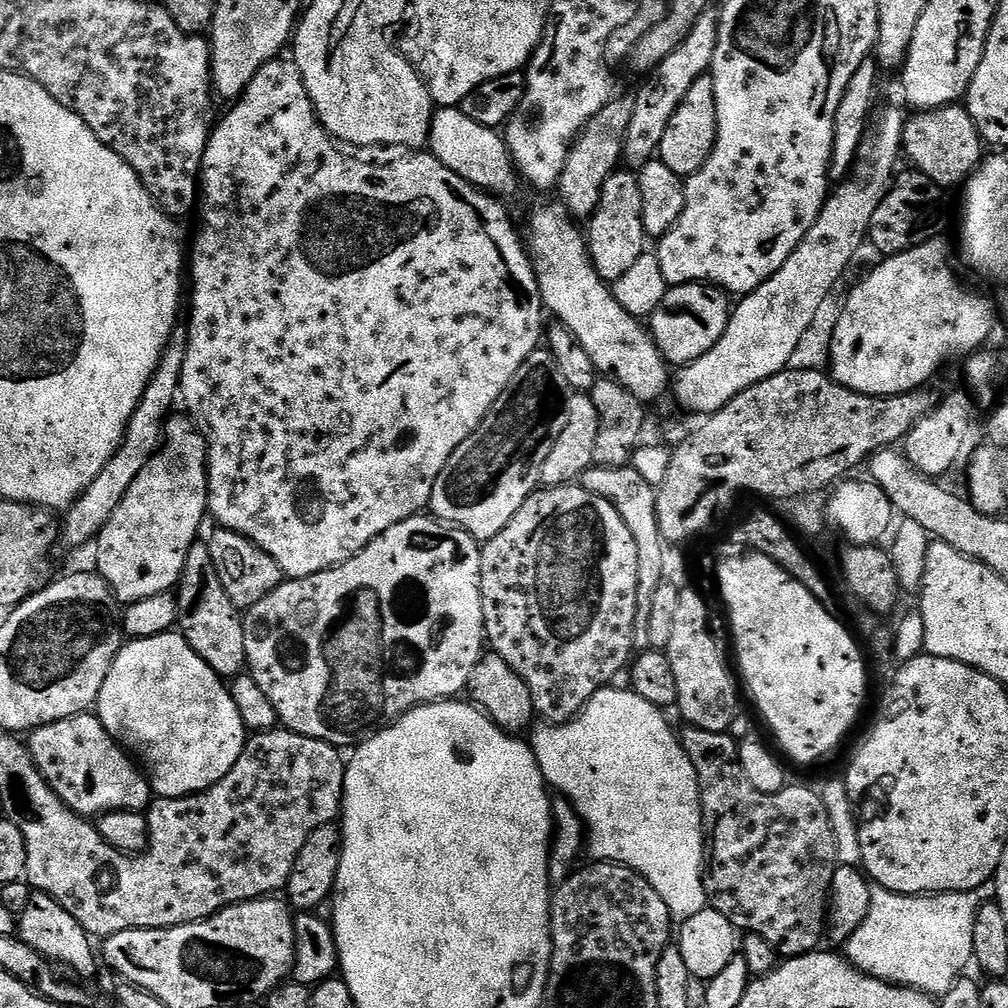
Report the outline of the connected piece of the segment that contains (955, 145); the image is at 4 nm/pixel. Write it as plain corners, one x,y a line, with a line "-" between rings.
947,104
929,112
916,112
904,122
903,155
913,169
930,178
941,190
963,185
980,166
982,141
967,107

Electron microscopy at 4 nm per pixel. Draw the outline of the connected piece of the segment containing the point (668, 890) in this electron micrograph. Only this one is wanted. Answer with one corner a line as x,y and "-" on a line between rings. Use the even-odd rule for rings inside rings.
607,687
598,690
598,694
594,694
594,698
590,698
590,702
586,702
583,710
570,723
549,724
544,722
539,725
541,728
533,727
530,743
532,753
536,756
536,761
542,770
544,781
548,783
549,789
553,793
560,792
556,794
567,800
572,809
584,821
587,855
592,855
591,859
596,862
624,864
630,870
637,872
642,878
646,878
646,882
650,882
650,886
654,886
654,890
658,890
662,902
666,902
673,921
683,922
694,918
694,914
702,914
702,910
708,907
708,899
704,889
704,827
702,826
702,810
700,809
698,774
694,770
686,750
680,744
680,736
677,733
672,733
672,728
668,725
668,720
664,716
667,715
661,709
655,708
650,702
646,702
646,698
638,698
636,692
614,690

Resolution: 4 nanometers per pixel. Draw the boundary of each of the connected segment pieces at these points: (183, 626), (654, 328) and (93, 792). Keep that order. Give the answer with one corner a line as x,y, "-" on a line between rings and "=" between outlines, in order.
197,542
193,544
190,554
186,554
186,566
180,576
178,591
175,593
178,614
176,622
180,635
186,638
186,642
214,670
221,678
231,678
241,675
245,671
248,659
246,658
246,634
244,633
244,618
241,609
230,602
230,594
222,587
218,578
218,570
214,570
214,562
210,559
210,550
207,543
=
677,284
669,287
650,317
651,338
669,365
692,364
716,345
728,325
730,303
727,299
729,297
715,286
=
95,714
66,718
62,722
42,726
27,737
26,743
32,761
54,794
58,794
61,802
79,816
99,818
106,812
144,812
154,799
147,775
117,744

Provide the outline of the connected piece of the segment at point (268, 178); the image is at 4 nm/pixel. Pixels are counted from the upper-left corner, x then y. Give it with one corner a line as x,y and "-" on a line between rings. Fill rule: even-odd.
277,58
277,59
275,59
275,60
272,60
272,61
270,61
270,63
269,63
269,64
267,64
267,65
266,65
266,66
262,66
262,70
258,70
258,74
254,74
254,78
253,78
253,79
252,79
252,81
251,81
251,82
250,82
250,86
246,86
246,90
245,90
245,91
244,91
244,92
243,92
243,93
242,93
242,95
241,95
241,96
240,96
240,99
239,99
239,100
237,100
237,101
235,101
235,103
233,103
233,104
232,104
232,105
231,105
231,107
229,107
229,108
232,108
232,109
230,109
230,110
229,110
229,112
228,112
228,113
226,113
226,114
225,114
225,116
224,116
224,117
222,117
222,118
221,118
221,120
220,120
220,117
219,117
219,120
218,120
218,123
217,123
217,124
216,124
216,125
215,125
215,127
213,127
213,129
212,129
212,137
210,137
210,138
209,138
209,139
208,139
208,145
207,145
207,146
206,146
206,150
205,150
205,151
204,151
204,160
203,160
203,162
201,162
201,164
200,164
200,179
199,179
199,181
198,181
198,213
199,213
199,212
200,212
200,229
198,229
198,230
197,230
197,232
196,232
196,241
194,241
194,242
193,242
193,244
192,244
192,241
191,241
191,244
190,244
190,276
191,276
191,272
192,272
192,317
190,317
190,318
189,318
189,320
188,320
188,321
186,321
186,327
187,327
187,329
188,329
188,349
187,349
187,350
186,350
186,363
184,363
184,365
182,365
182,378
181,378
181,379
180,379
180,390
179,390
179,393
178,393
178,396
179,396
179,399
180,399
180,400
181,400
181,401
182,401
182,404
185,404
185,406
186,406
186,407
188,407
188,408
185,408
185,409
186,409
186,412
187,412
187,415
189,415
189,416
191,416
191,417
192,417
192,420
193,420
193,421
194,421
194,423
195,423
195,424
196,424
196,427
197,427
197,428
199,428
199,429
200,429
200,432
201,432
201,434
203,434
203,436
204,436
204,441
205,441
205,442
207,442
207,444
208,444
208,510
209,510
209,513
210,513
210,516
211,516
211,519
213,519
213,518
214,518
214,519
216,519
216,520
217,520
217,521
216,521
216,522
215,522
215,523
216,523
216,524
217,524
217,525
219,525
219,527
222,527
222,528
229,528
229,530
230,530
230,531
232,531
232,532
236,532
236,533
237,533
237,534
239,534
239,536
244,536
244,537
246,537
246,539
247,539
247,540
249,540
249,541
250,541
250,542
254,542
254,546
258,546
258,547
259,547
259,548
261,548
261,549
262,549
262,550
266,550
266,554
270,554
270,558
274,558
274,562
278,562
278,566
279,566
279,567
280,567
280,570
281,570
281,573
283,573
283,575
284,575
284,576
285,576
285,577
287,577
287,579
289,579
289,580
297,580
297,579
298,579
298,578
306,578
306,577
307,577
307,576
309,576
309,575
310,575
310,574
318,574
318,573
319,573
319,572
325,572
325,571
326,571
326,570
330,570
330,569
331,569
331,568
333,568
333,567
334,567
334,566
338,566
338,565
339,565
339,564
344,564
344,563
346,563
346,562
347,562
347,560
349,560
349,558
351,558
351,556
356,556
356,555
358,555
358,554
359,554
359,552
360,552
360,551
361,551
361,550
363,550
363,548
364,548
364,547
366,547
366,545
368,545
368,544
369,544
369,542
371,542
371,540
372,540
372,539
374,539
374,537
375,537
375,536
381,536
381,534
382,534
382,533
383,533
383,532
385,532
385,531
386,531
386,530
390,530
390,526
394,526
394,525
395,525
395,524
397,524
397,523
398,523
398,522
402,522
402,521
403,521
403,520
408,520
408,519
409,519
409,518
410,518
410,517
412,517
412,516
414,516
414,515
417,515
417,514
420,514
420,513
423,513
423,512
424,512
424,511
425,511
425,509
427,509
427,508
428,508
428,507
429,507
429,505
431,505
431,502
432,502
432,491
433,491
433,490
434,490
434,482
435,482
435,481
436,481
436,479
437,479
437,478
438,478
438,474
442,474
442,470
443,470
443,469
444,469
444,467
445,467
445,466
446,466
446,462
447,462
447,461
448,461
448,459
449,459
449,458
450,458
450,454
454,454
454,450
458,450
458,446
462,446
462,442
466,442
466,438
470,438
470,434
474,434
474,430
478,430
478,426
479,426
479,425
480,425
480,423
481,423
481,422
482,422
482,418
486,418
486,414
487,414
487,413
488,413
488,411
489,411
489,410
490,410
490,406
494,406
494,402
498,402
498,398
499,398
499,397
500,397
500,395
501,395
501,394
502,394
502,390
506,390
506,386
510,386
510,378
514,378
514,374
518,374
518,366
522,366
522,362
526,362
526,358
530,358
530,354
531,354
531,353
532,353
532,352
535,352
535,351
537,351
537,349
539,349
539,348
540,348
540,347
541,347
541,344
542,344
542,333
543,333
543,332
544,332
544,331
545,331
545,328
546,328
546,323
545,323
545,324
544,324
544,316
545,316
545,317
546,317
546,309
545,309
545,307
544,307
544,304
543,304
543,303
542,303
542,301
541,301
541,300
540,300
540,291
539,291
539,290
538,290
538,282
537,282
537,281
536,281
536,271
535,271
535,270
534,270
534,269
533,269
533,268
532,268
532,258
531,258
531,256
529,256
529,255
528,255
528,250
527,250
527,247
526,247
526,244
525,244
525,241
524,241
524,240
523,240
523,239
522,239
522,236
521,236
521,233
520,233
520,236
519,236
519,234
518,234
518,233
516,233
516,228
515,228
515,226
514,226
514,225
512,225
512,220
511,220
511,218
510,218
510,217
508,217
508,212
507,212
507,210
506,210
506,209
504,209
504,208
503,208
503,206
502,206
502,205
500,205
500,204
503,204
503,203
501,203
501,201
500,201
500,200
499,200
499,199
497,199
497,197
495,197
495,196
493,196
493,195
491,195
491,194
489,194
489,193
487,193
487,192
483,192
483,191
482,191
482,190
481,190
481,189
480,189
480,188
476,188
476,187
474,187
474,185
472,185
472,184
471,184
471,183
470,183
470,182
466,182
466,181
465,181
465,180
463,180
463,179
462,179
462,178
458,178
458,174
454,174
454,173
453,173
453,172
451,172
451,171
450,171
450,170
449,170
449,169
448,169
448,168
444,168
444,167
443,167
443,166
442,166
442,162
438,162
438,158
437,158
437,157
436,157
436,156
433,156
433,155
432,155
432,153
431,153
431,152
429,152
429,151
427,151
427,150
405,150
405,149
403,149
403,148
389,148
389,147
387,147
387,146
377,146
377,147
375,147
375,148
369,148
369,149
367,149
367,150
364,150
364,151
361,151
361,152
360,152
360,153
359,153
359,154
356,154
356,155
360,155
360,156
351,156
351,154
350,154
350,153
348,153
348,152
343,152
343,150
344,150
344,151
348,151
348,150
345,150
345,149
344,149
344,148
343,148
343,147
341,147
341,145
340,145
340,144
339,144
339,143
337,143
337,141
336,141
336,140
335,140
335,139
334,139
334,137
333,137
333,136
332,136
332,135
330,135
330,133
328,133
328,131
327,131
327,130
326,130
326,129
325,129
325,128
324,128
324,127
323,127
323,126
322,126
322,122
321,122
321,121
320,121
320,120
319,120
319,118
318,118
318,117
317,117
317,116
316,116
316,111
315,111
315,110
314,110
314,106
313,106
313,105
312,105
312,99
311,99
311,98
310,98
310,94
306,94
306,86
305,86
305,85
304,85
304,83
303,83
303,82
302,82
302,74
301,74
301,73
300,73
300,71
299,71
299,70
298,70
298,66
297,66
297,65
296,65
296,63
294,63
294,62
293,62
293,61
292,61
292,60
291,60
291,59
288,59
288,60
284,60
284,59
285,59
285,58
-
460,196
472,196
472,204
471,204
471,202
470,202
470,201
468,201
468,200
463,200
463,198
462,198
462,197
460,197

